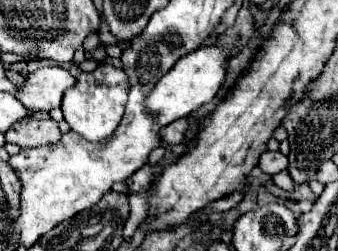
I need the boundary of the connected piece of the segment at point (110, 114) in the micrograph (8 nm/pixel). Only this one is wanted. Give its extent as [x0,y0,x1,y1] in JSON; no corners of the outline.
[62,64,130,142]

